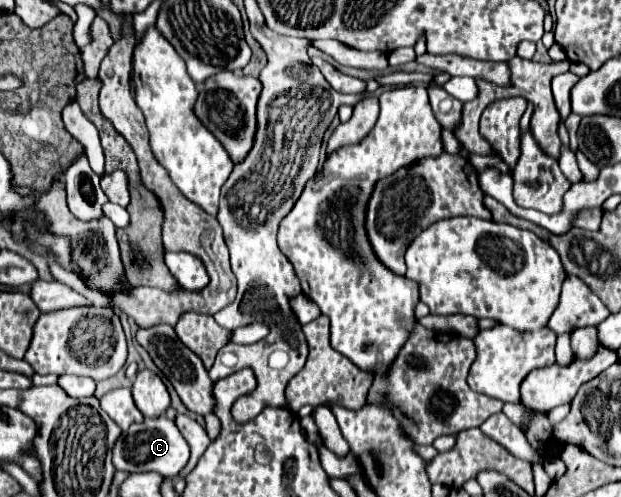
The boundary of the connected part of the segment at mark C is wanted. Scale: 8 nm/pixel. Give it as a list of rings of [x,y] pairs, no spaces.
[[[159,416],[159,418],[145,418],[143,424],[135,424],[137,430],[133,436],[119,436],[115,448],[113,448],[113,464],[117,470],[125,470],[125,472],[147,472],[153,470],[165,478],[169,476],[177,476],[185,464],[189,462],[189,444],[185,442],[185,438],[181,436],[181,432],[177,430],[175,422]]]

